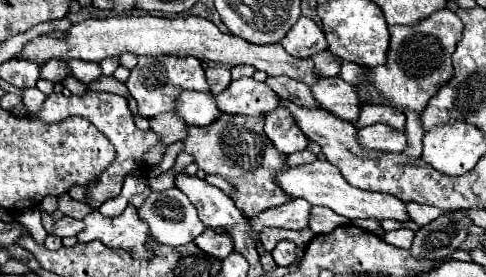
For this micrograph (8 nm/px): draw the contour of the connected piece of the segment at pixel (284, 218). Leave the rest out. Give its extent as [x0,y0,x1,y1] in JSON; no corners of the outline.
[251,199,311,243]

